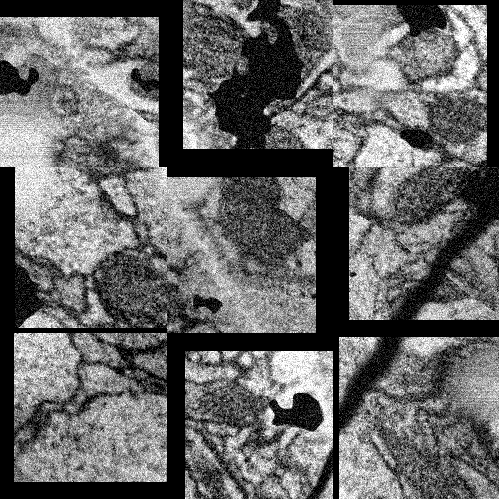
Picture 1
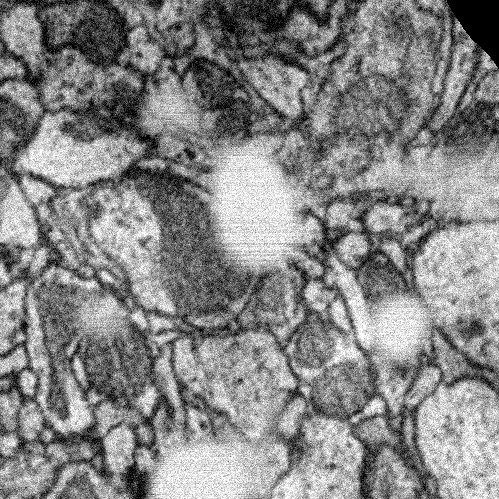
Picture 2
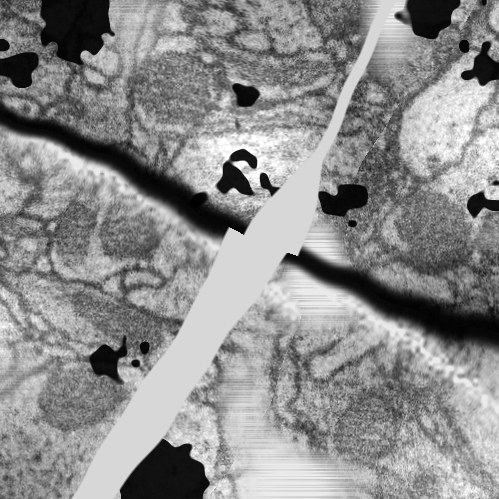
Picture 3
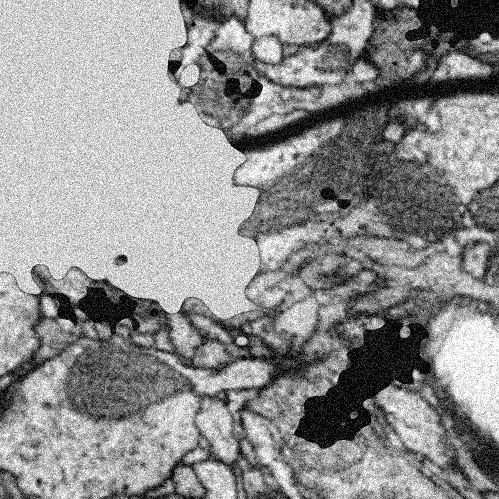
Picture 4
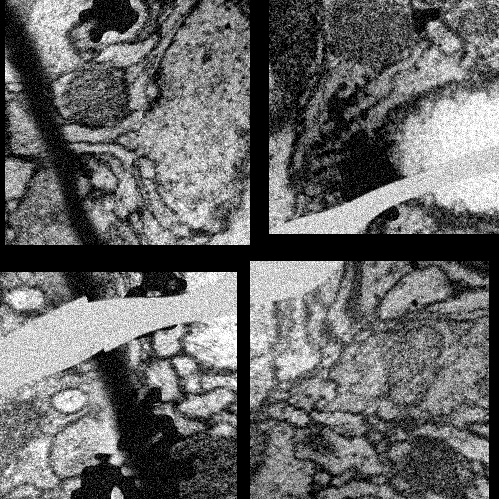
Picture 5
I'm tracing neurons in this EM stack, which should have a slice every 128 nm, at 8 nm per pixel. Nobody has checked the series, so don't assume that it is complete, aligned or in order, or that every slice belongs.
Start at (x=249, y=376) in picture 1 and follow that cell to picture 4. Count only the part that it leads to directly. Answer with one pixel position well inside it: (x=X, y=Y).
(x=214, y=355)

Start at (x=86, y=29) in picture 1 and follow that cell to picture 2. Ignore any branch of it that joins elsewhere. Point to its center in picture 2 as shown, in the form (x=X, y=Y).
(x=118, y=445)

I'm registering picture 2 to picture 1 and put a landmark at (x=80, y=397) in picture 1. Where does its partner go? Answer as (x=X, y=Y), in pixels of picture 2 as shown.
(x=477, y=367)

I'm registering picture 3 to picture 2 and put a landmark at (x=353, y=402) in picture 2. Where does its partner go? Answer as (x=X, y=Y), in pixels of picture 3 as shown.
(x=56, y=255)

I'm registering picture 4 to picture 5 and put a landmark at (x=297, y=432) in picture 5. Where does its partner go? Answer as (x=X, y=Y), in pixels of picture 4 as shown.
(x=208, y=403)

